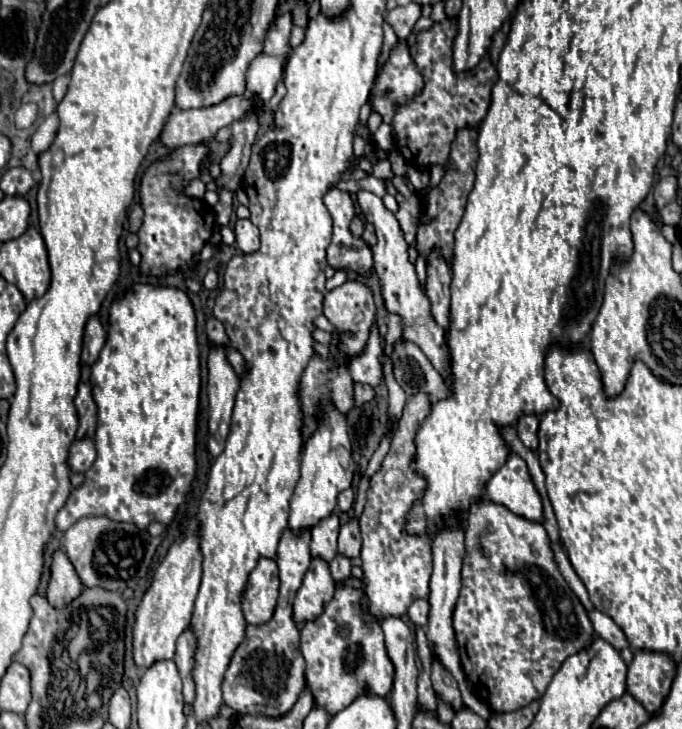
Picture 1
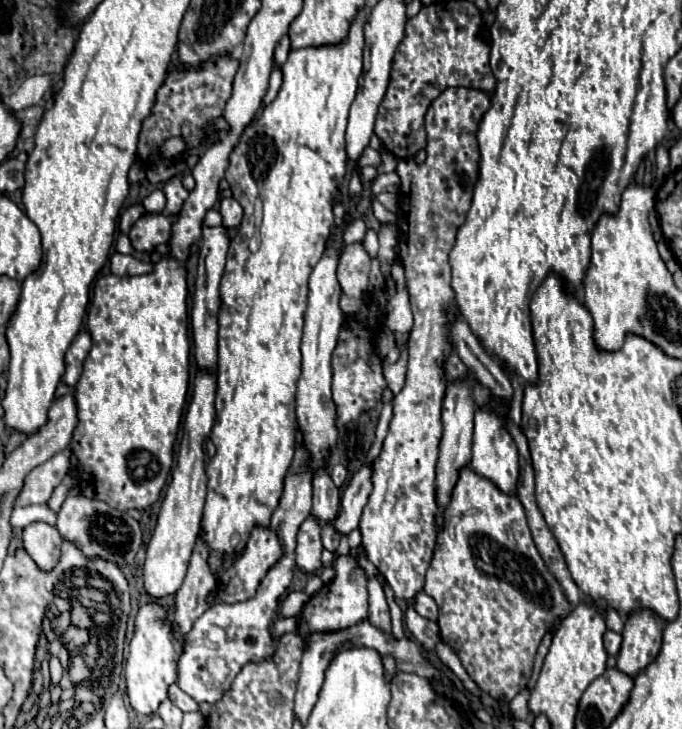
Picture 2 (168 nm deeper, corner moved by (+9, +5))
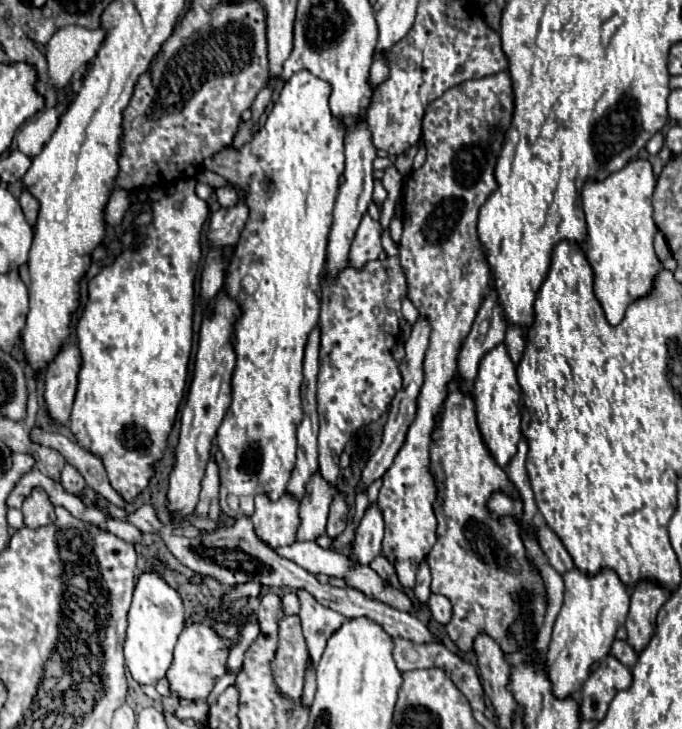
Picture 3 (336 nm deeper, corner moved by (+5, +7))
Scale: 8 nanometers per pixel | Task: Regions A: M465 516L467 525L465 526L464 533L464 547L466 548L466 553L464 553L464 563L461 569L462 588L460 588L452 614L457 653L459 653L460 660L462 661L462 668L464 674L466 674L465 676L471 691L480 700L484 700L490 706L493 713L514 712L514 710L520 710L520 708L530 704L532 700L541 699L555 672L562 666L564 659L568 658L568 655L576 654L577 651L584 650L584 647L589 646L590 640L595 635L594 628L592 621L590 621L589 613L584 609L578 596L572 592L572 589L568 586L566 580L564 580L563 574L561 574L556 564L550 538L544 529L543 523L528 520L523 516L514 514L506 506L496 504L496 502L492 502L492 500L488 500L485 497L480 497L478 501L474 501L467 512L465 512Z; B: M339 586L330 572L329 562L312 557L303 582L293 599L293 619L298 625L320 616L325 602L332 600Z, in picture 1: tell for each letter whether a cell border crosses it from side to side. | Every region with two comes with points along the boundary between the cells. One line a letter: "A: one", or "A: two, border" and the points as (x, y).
A: one
B: one

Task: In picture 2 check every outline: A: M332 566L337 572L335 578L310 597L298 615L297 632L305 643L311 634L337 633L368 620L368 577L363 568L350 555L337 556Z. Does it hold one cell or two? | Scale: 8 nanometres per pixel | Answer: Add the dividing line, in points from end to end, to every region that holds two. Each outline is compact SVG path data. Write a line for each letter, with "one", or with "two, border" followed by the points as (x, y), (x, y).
A: one

